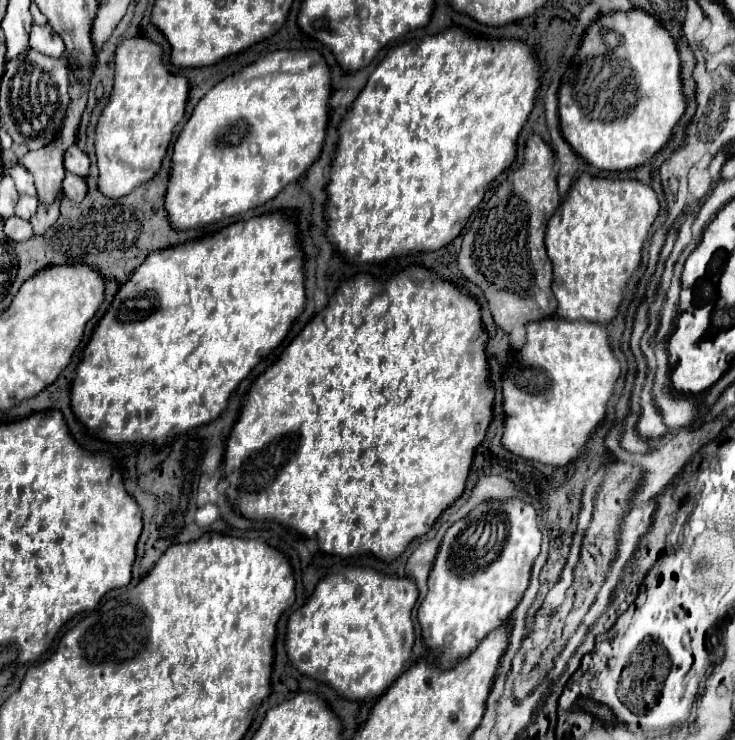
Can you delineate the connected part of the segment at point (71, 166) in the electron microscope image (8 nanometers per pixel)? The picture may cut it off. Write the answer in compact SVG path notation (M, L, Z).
M72 146L64 156L64 168L80 178L86 178L90 172L90 158L78 146Z

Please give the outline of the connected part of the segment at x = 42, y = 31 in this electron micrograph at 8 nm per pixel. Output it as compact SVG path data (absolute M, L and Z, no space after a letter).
M32 26L30 30L30 48L50 56L50 58L60 58L62 50L64 50L64 42L60 40L60 36L56 36L56 32L52 32L52 28L46 26Z

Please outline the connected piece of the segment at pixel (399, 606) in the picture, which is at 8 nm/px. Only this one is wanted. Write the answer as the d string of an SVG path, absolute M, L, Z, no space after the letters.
M348 568L344 572L330 574L318 582L312 598L290 616L286 632L288 658L302 674L328 682L346 698L378 698L402 674L406 662L412 656L412 646L416 640L412 608L416 600L418 588L408 576L388 576L374 568Z

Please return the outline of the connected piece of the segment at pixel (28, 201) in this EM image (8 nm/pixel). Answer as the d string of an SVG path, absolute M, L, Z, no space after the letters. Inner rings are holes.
M20 196L18 204L16 204L16 216L24 218L24 220L30 220L36 214L36 208L38 208L38 200L36 198Z

